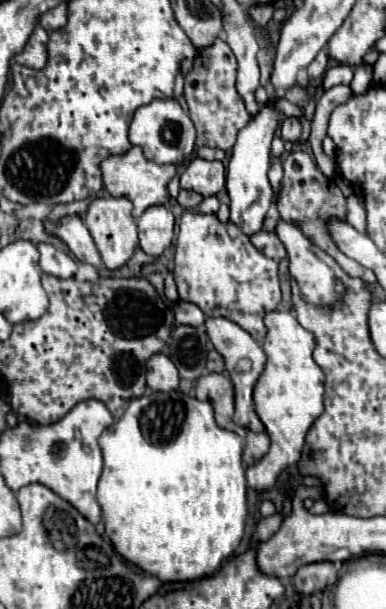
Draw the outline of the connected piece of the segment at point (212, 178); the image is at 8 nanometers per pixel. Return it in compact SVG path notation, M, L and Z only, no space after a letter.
M194 158L180 176L180 188L194 190L202 196L214 196L224 190L226 170L222 162Z

